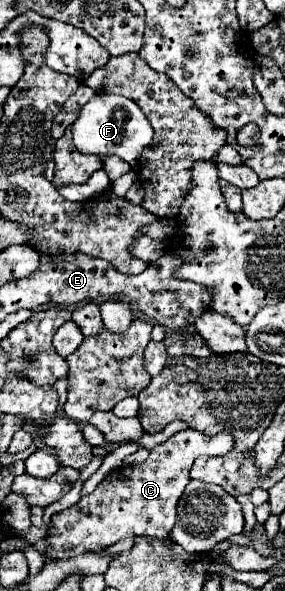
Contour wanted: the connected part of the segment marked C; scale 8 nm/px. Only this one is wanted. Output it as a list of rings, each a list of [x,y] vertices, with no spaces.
[[[195,429],[175,433],[165,443],[153,447],[147,461],[111,471],[91,495],[81,497],[79,503],[61,511],[53,519],[55,533],[47,545],[47,555],[55,559],[69,559],[85,551],[101,551],[135,535],[169,535],[177,517],[177,501],[189,483],[189,469],[195,457],[227,455],[231,449],[233,437],[229,433],[219,433],[215,437],[207,437]]]

